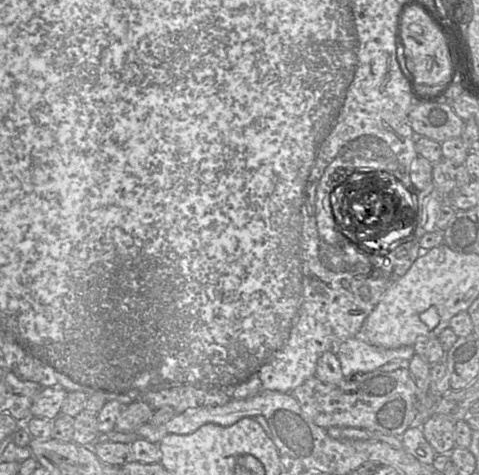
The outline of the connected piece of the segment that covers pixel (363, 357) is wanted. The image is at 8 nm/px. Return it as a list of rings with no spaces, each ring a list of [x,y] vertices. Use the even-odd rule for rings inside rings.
[[[361,336],[344,341],[336,354],[343,376],[368,373],[395,359],[410,360],[415,355],[413,346],[386,349],[371,345]]]

